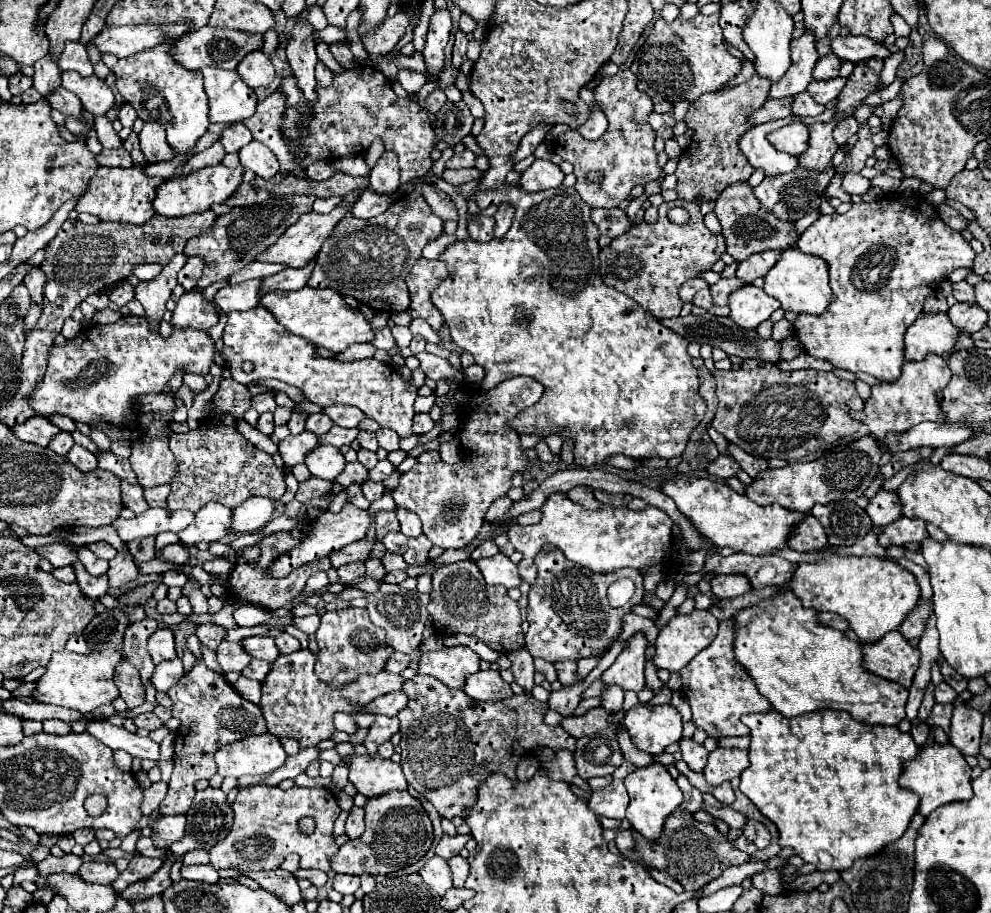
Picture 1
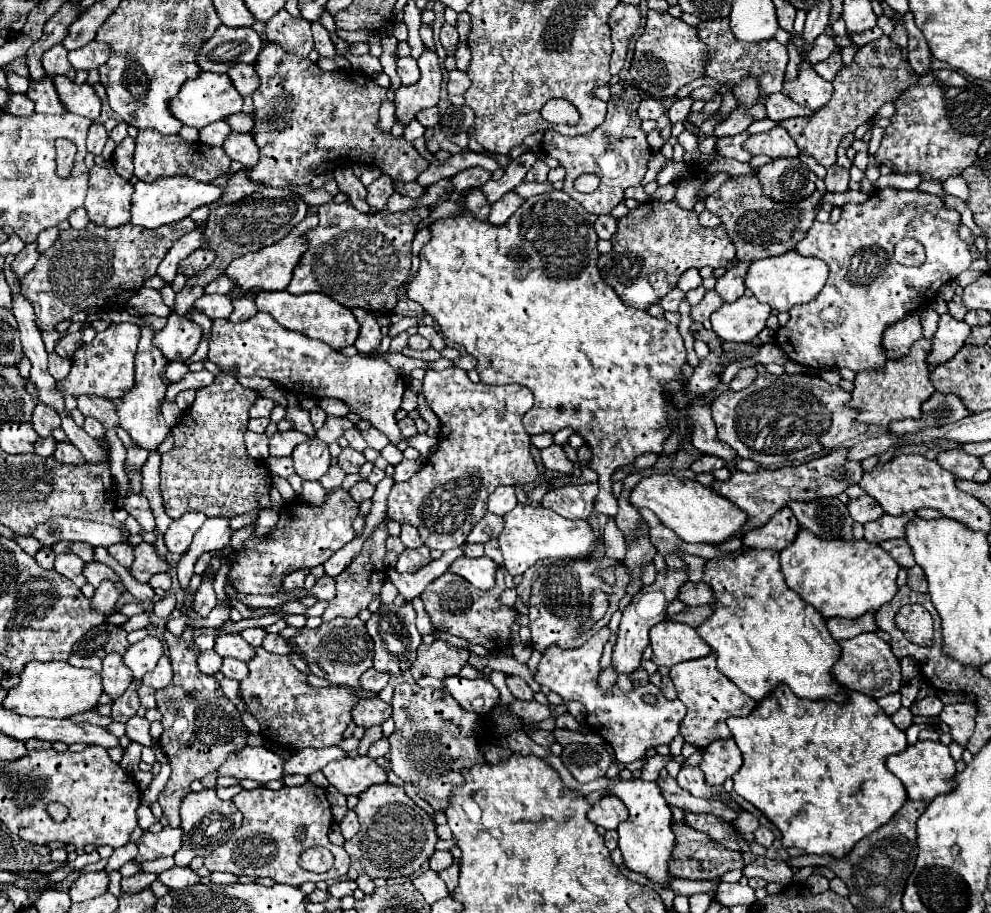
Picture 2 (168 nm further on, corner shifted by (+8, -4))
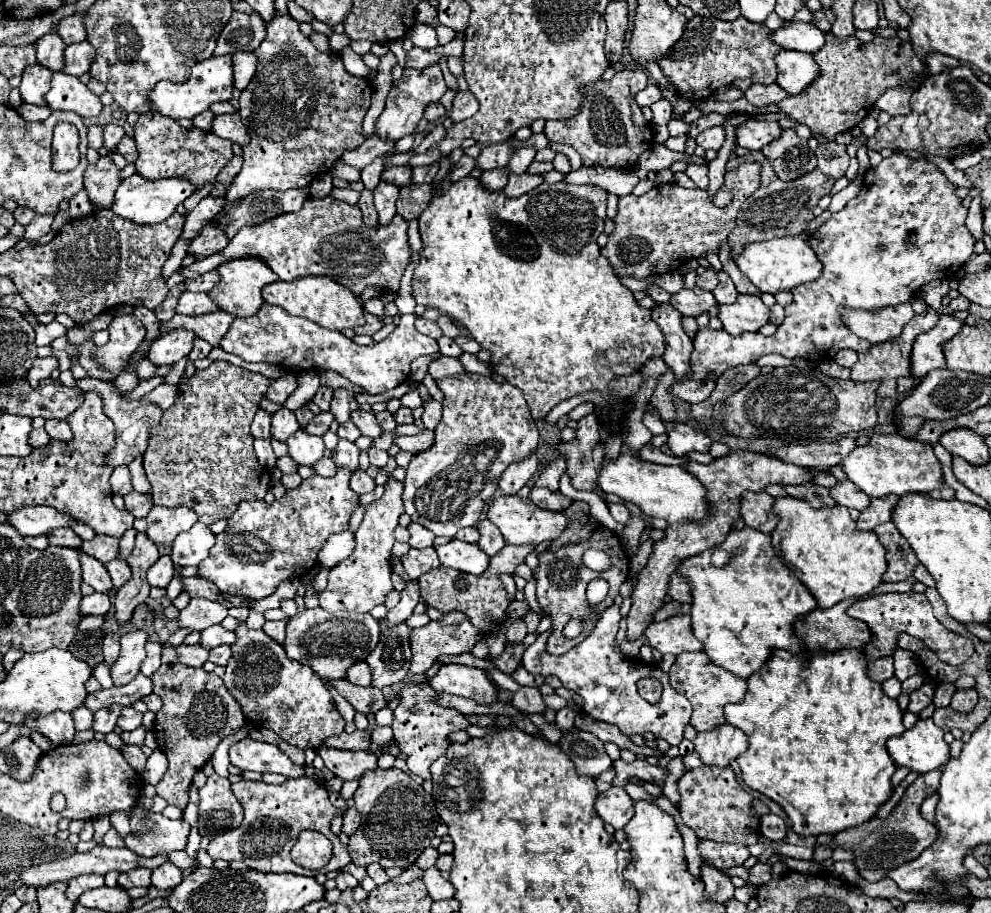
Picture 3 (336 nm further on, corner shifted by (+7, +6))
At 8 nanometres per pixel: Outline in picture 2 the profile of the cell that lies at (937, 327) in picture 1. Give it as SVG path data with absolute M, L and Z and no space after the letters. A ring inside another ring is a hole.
M909 313L901 321L893 323L883 333L883 349L887 359L899 359L909 353L909 347L921 339L921 323L917 313Z

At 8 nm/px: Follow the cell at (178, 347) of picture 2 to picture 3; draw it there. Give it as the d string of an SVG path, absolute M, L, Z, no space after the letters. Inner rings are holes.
M170 329L154 339L148 351L148 359L156 365L178 363L192 351L196 335L188 329Z

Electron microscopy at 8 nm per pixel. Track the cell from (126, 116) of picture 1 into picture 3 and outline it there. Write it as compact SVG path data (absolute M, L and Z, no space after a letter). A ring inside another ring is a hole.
M110 123L110 125L104 127L104 147L106 147L108 151L114 151L122 137L124 137L124 127L122 127L122 125Z

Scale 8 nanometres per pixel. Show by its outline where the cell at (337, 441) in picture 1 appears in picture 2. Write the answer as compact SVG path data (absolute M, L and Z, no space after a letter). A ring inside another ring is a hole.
M329 415L327 421L323 423L323 427L317 431L317 437L329 445L329 443L337 441L345 433L345 429L351 429L351 427L353 427L353 423L347 417Z

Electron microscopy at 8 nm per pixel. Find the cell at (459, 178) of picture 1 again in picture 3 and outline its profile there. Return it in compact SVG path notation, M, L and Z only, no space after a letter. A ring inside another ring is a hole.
M498 143L498 145L488 145L480 151L476 159L476 167L480 171L490 171L490 169L502 169L506 167L508 159L512 155L512 147L508 143Z

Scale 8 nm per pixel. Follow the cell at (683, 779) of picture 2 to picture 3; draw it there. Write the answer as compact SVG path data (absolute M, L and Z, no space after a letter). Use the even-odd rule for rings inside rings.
M710 765L690 769L678 779L678 793L680 793L680 805L678 805L680 815L682 815L684 823L700 839L712 839L712 841L720 841L720 843L740 843L740 845L758 843L760 817L750 809L752 797L736 781L732 767L726 767L722 771L718 767L710 767Z

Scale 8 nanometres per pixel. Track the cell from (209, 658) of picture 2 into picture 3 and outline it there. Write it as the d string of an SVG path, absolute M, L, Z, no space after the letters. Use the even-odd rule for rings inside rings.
M180 645L178 647L178 657L184 665L190 667L202 667L208 661L210 651L204 649L202 645Z

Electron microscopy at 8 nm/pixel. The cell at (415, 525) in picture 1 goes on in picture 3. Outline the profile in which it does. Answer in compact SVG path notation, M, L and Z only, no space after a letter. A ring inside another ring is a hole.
M410 523L408 531L410 531L410 545L416 547L416 549L430 547L432 541L434 541L434 537L436 537L432 531L428 531L426 527L422 527L418 523Z

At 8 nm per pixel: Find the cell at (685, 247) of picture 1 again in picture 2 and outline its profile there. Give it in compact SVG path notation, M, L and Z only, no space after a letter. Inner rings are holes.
M651 201L629 209L629 213L619 219L611 245L611 253L601 255L597 267L601 267L603 281L615 289L619 299L637 309L659 303L687 269L701 269L705 265L719 269L735 255L735 247L723 225L703 227L695 211L685 211L677 207L675 201Z

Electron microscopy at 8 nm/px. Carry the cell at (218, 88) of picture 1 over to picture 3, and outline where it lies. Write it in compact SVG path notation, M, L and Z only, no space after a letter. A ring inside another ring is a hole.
M230 55L210 57L202 63L196 63L190 71L190 79L184 81L182 85L170 83L170 81L160 81L154 87L154 91L150 93L150 103L152 103L154 111L158 111L166 117L194 119L196 115L208 111L212 103L230 101L232 91L234 91L234 81L232 81L232 59L230 59Z

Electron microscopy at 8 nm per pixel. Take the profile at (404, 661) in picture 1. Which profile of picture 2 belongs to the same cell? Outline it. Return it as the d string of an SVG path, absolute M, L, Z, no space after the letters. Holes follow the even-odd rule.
M369 669L361 675L359 679L359 687L365 689L365 691L373 691L373 693L379 693L389 681L389 675L381 673L381 671L375 671L375 669Z

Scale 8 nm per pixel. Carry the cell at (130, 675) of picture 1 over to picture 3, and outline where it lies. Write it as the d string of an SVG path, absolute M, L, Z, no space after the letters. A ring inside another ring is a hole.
M110 633L104 637L102 643L102 651L104 651L104 661L106 665L114 665L120 653L120 635L118 633Z

